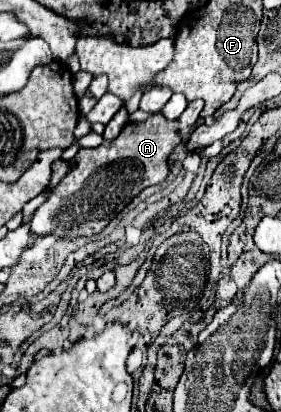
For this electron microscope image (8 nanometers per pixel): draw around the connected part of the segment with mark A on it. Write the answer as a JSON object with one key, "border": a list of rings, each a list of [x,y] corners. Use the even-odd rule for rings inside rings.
{"border":[[[155,87],[141,99],[141,111],[149,113],[149,119],[143,123],[127,123],[115,141],[103,141],[95,149],[79,149],[73,163],[75,167],[61,179],[61,183],[53,189],[49,199],[33,213],[31,233],[33,235],[49,235],[57,233],[63,237],[91,237],[101,233],[101,229],[117,215],[117,211],[127,205],[133,197],[137,197],[149,185],[161,185],[169,175],[169,155],[181,145],[187,135],[193,131],[199,113],[203,109],[203,101],[191,101],[179,119],[169,121],[163,117],[163,107],[169,101],[171,91],[165,87]],[[79,195],[79,209],[69,209],[75,205],[75,197]],[[61,221],[71,225],[61,227]]]}

